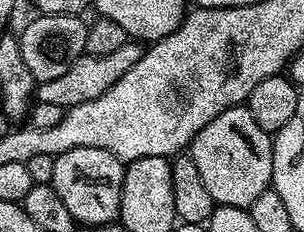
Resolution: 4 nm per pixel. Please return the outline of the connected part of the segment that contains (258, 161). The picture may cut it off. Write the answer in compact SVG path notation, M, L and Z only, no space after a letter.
M237 105L218 113L192 138L190 154L194 166L210 192L213 204L221 207L251 208L254 200L272 185L273 136L254 121L246 105Z

